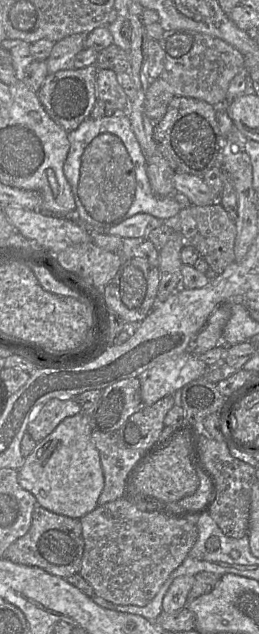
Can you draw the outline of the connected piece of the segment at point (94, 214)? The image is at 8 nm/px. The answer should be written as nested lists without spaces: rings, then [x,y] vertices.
[[[127,112],[109,117],[88,117],[68,133],[69,152],[64,174],[76,204],[76,220],[99,228],[110,228],[138,213],[176,220],[181,207],[173,195],[156,196],[146,172],[146,157],[132,130]]]

